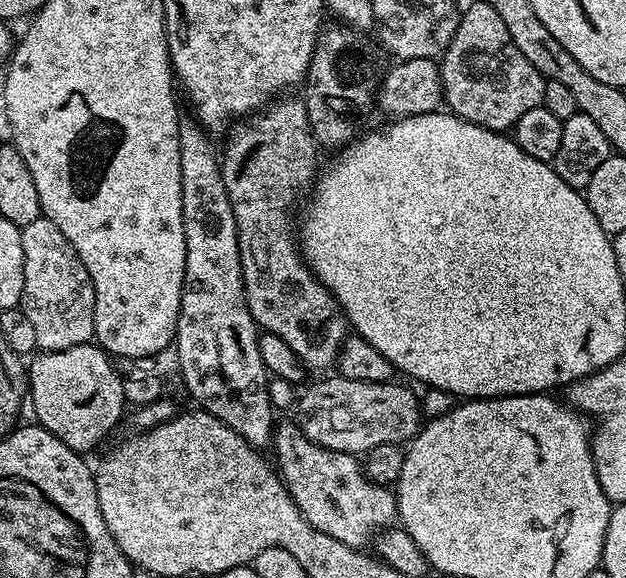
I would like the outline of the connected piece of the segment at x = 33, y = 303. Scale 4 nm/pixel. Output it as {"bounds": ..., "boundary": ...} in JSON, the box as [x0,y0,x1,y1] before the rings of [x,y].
{"bounds":[19,217,95,353],"boundary":[[[36,217],[21,230],[23,263],[19,284],[23,287],[20,310],[35,329],[36,348],[46,353],[63,351],[94,340],[95,291],[87,267],[77,258],[69,240],[54,221]]]}

